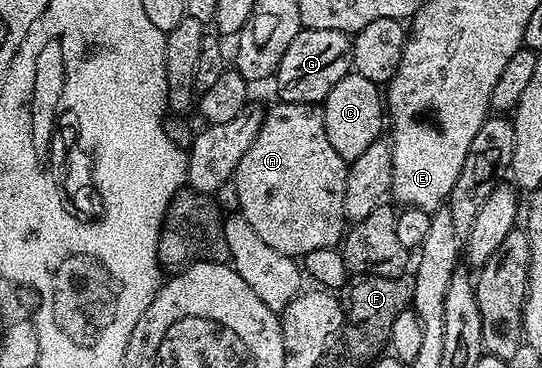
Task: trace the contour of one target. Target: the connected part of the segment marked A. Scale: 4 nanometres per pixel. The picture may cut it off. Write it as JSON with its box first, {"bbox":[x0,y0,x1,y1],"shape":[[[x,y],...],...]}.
{"bbox":[234,102,348,257],"shape":[[[277,102],[277,107],[268,107],[262,129],[258,129],[258,137],[254,137],[254,145],[246,149],[246,157],[238,161],[238,169],[234,176],[238,201],[240,202],[239,214],[254,227],[256,233],[271,249],[276,249],[278,253],[291,257],[302,257],[306,253],[314,253],[314,249],[326,249],[336,247],[343,240],[346,234],[346,220],[344,217],[344,198],[346,197],[346,177],[348,176],[348,163],[342,157],[338,157],[338,152],[334,150],[334,145],[330,145],[330,137],[326,137],[326,125],[324,124],[324,108],[314,103],[285,103]]]}

